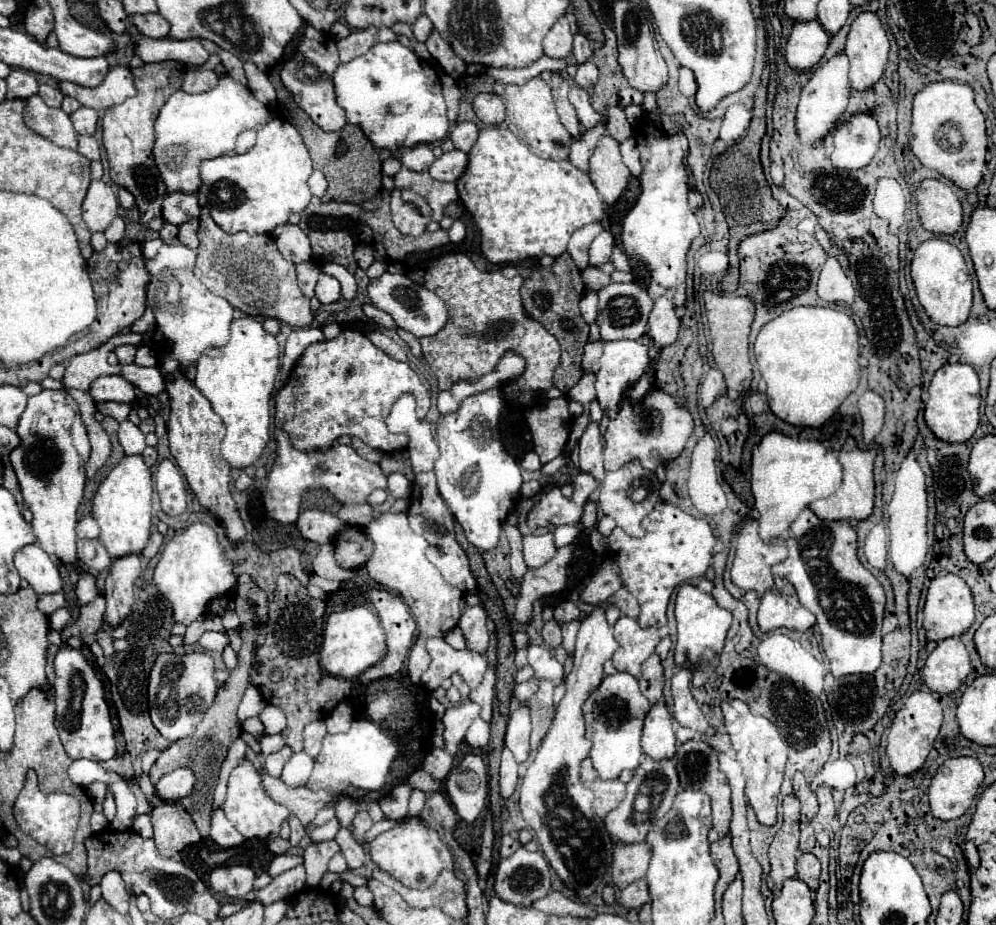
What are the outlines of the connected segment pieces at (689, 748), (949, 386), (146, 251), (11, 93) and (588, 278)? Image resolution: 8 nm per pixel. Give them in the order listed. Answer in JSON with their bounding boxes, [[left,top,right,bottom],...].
[[677,740,731,842],[925,364,979,442],[141,238,163,260],[7,68,37,100],[581,266,611,290]]

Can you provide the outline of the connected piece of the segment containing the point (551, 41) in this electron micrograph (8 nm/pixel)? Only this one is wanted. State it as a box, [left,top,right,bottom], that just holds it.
[543,16,573,58]

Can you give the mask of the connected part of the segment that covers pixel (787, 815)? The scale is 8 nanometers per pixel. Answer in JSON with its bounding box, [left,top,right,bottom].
[767,796,799,892]

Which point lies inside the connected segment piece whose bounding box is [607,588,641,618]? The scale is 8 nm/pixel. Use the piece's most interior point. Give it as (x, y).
(622, 599)

